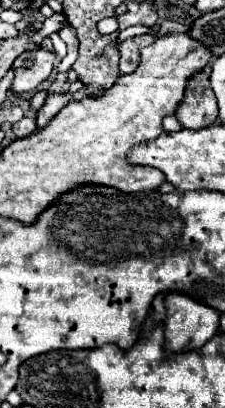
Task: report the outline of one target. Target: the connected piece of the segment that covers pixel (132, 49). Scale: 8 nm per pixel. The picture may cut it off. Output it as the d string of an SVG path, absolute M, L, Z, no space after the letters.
M136 35L120 43L120 71L122 73L134 73L138 61L140 61L140 49L154 43L154 35Z

